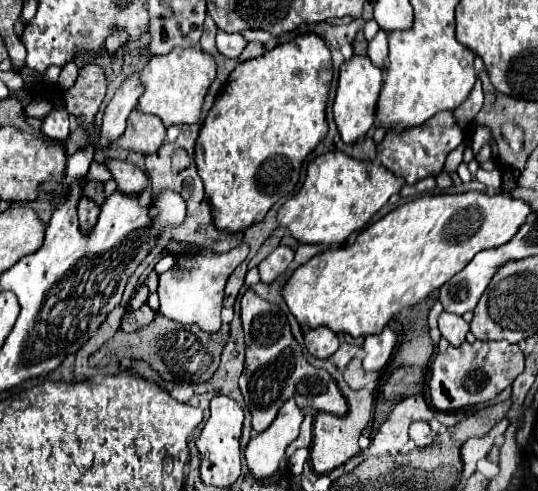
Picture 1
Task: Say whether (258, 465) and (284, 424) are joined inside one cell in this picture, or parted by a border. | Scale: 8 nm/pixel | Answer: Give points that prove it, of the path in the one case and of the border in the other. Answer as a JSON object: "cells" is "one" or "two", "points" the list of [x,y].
{"cells":"one","points":[[271,443]]}

